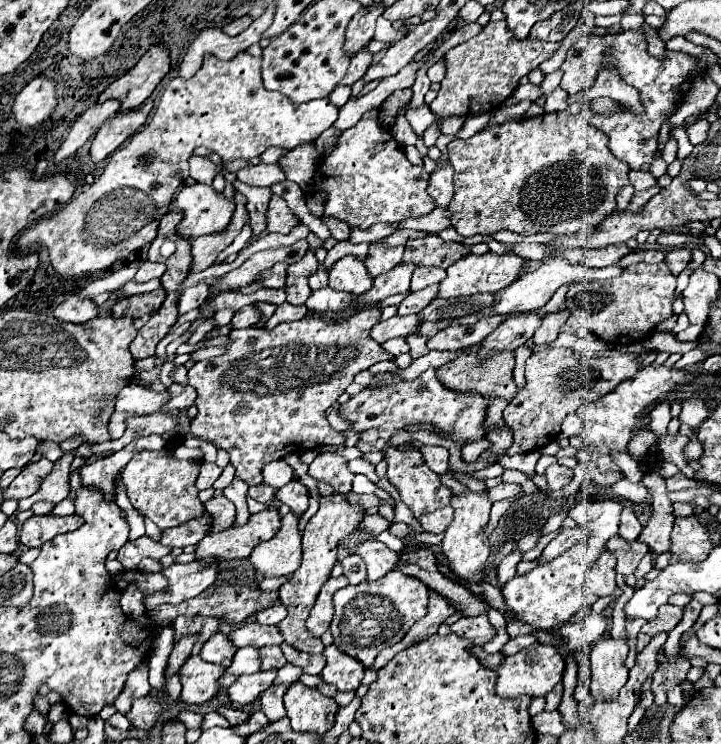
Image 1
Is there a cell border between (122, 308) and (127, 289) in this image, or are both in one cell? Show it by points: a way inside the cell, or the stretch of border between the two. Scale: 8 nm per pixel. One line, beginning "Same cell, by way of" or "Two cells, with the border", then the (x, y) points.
Two cells, with the border (123, 298), (147, 294), (147, 292), (153, 292), (153, 290), (157, 290), (157, 288), (162, 286)

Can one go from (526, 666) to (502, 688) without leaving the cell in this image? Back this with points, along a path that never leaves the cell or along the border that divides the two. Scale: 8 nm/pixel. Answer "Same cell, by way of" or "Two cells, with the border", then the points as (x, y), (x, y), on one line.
Same cell, by way of (518, 679)

